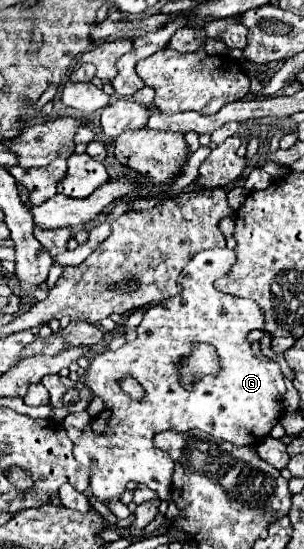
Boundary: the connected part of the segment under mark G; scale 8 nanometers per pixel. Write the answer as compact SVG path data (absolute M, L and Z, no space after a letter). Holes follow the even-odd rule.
M213 248L193 256L193 260L189 260L189 264L181 270L179 284L183 290L179 292L179 296L171 296L163 304L147 308L141 324L137 326L137 338L133 342L127 342L115 352L107 350L91 360L91 366L87 368L85 384L93 390L95 396L105 400L105 410L97 414L83 428L85 436L75 442L73 454L77 456L81 464L91 468L91 494L103 504L107 504L111 498L121 498L121 494L125 492L131 480L147 484L151 490L159 494L161 500L171 498L173 464L167 454L161 454L161 450L153 446L153 436L157 432L163 432L167 428L173 428L173 430L199 428L215 438L221 438L239 446L243 444L251 446L251 444L259 444L271 430L271 422L283 414L281 398L285 392L285 382L283 382L281 368L273 360L267 364L259 362L251 354L251 344L247 342L249 330L263 328L263 314L257 302L219 292L213 286L213 280L221 278L231 268L233 262L235 262L235 252L229 248ZM193 342L209 342L217 348L221 358L221 372L217 376L205 376L197 380L191 390L185 390L179 384L177 364L185 354L189 354ZM127 374L137 378L137 382L145 388L143 400L131 400L127 394L121 392L119 380Z

